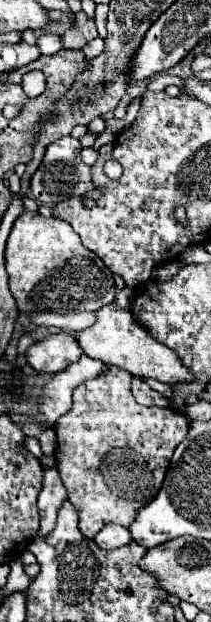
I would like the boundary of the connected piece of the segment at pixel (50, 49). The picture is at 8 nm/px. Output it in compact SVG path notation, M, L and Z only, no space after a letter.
M43 33L39 39L37 39L37 47L41 51L41 55L53 55L57 53L63 45L61 45L61 37L55 35L55 33Z

